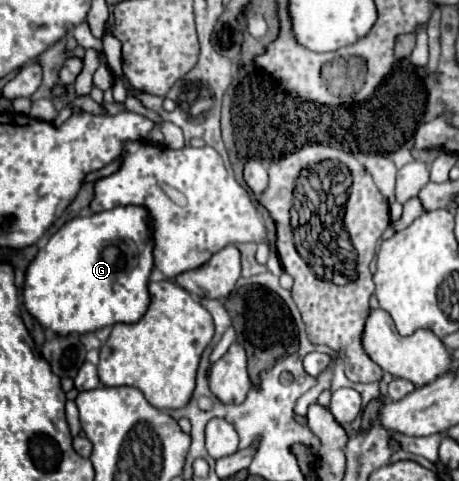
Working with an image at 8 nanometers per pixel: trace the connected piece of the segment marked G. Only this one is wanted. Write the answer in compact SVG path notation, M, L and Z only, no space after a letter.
M117 206L69 220L27 266L23 282L23 304L27 312L57 336L89 334L119 322L139 322L149 306L147 282L153 268L149 224L149 214L141 206Z

